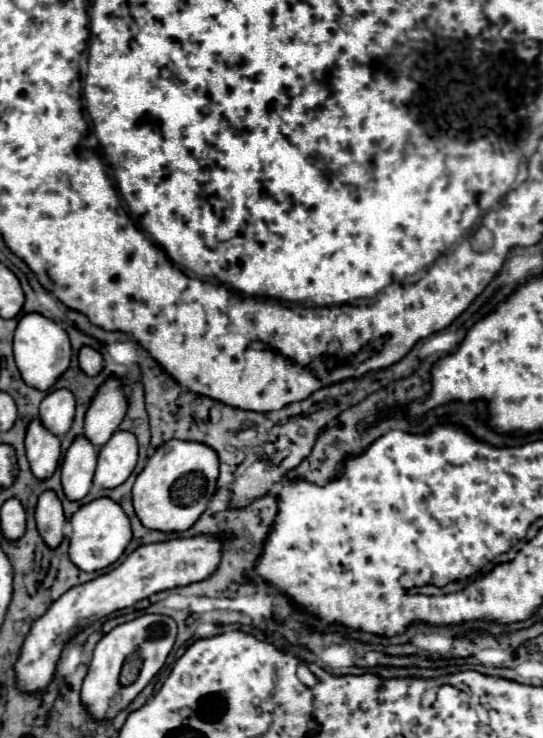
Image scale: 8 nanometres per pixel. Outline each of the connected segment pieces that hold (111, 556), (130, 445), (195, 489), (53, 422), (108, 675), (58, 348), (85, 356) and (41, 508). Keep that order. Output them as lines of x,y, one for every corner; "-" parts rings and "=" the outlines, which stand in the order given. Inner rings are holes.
99,498
81,506
73,514
71,526
73,526
73,534
69,542
69,558
83,572
95,572
95,570
111,566
113,562
121,558
121,554
125,552
131,540
129,518
125,516
123,508
109,498
=
115,432
99,450
93,484
101,488
121,486
137,464
137,438
131,432
=
165,442
147,460
143,472
133,484
133,508
141,524
159,532
185,532
189,530
217,488
217,454
199,442
=
69,390
51,392
39,406
41,424
55,436
67,434
75,416
75,398
=
159,614
139,616
131,622
125,622
117,628
113,628
109,634
105,634
99,640
99,644
95,646
93,660
89,664
89,672
85,676
83,690
81,690
81,702
83,702
85,710
89,712
89,716
95,722
103,722
103,720
113,720
121,710
125,710
137,698
137,694
149,684
149,680
161,670
161,666
165,664
165,658
169,656
169,652
175,644
175,636
177,636
175,620
169,616
159,616
-
133,652
141,654
141,660
143,660
141,672
133,684
121,686
119,674
121,674
123,662
=
25,314
19,320
15,330
13,352
15,352
15,364
21,372
21,378
25,380
27,386
35,390
49,390
57,382
57,378
69,368
71,362
69,336
59,324
55,324
53,320
41,314
=
85,346
79,352
79,366
87,376
97,376
101,372
101,368
103,368
103,358
101,358
101,354
97,350
=
53,490
43,492
39,496
37,508
35,508
35,520
37,520
37,530
39,530
39,536
43,538
43,542
51,550
57,548
61,544
61,540
63,540
65,516
63,516
61,502
55,496

